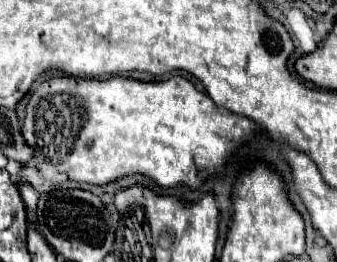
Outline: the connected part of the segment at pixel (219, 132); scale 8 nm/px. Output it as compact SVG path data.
M47 76L39 88L31 94L25 120L23 138L35 150L35 164L49 182L87 182L107 184L125 174L145 174L163 188L187 184L197 188L207 176L219 176L223 172L229 154L247 140L257 128L245 116L233 114L195 88L183 76L169 78L167 82L143 82L131 76L117 78L75 78L75 76Z

